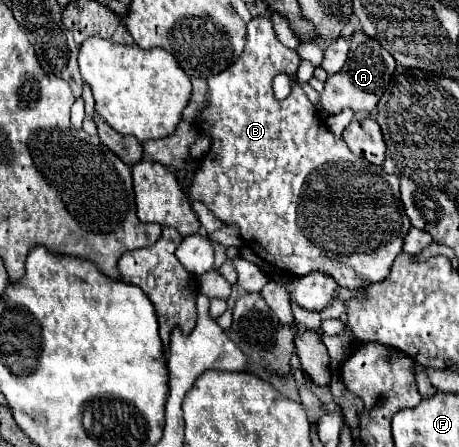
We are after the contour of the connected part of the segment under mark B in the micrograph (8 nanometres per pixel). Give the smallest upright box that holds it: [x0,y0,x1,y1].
[189,16,411,290]

